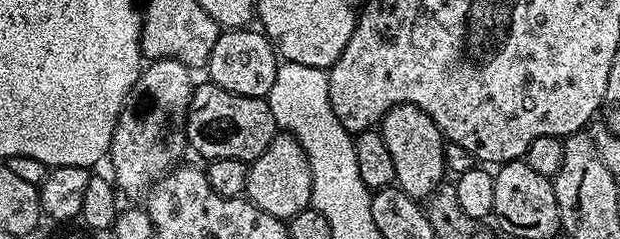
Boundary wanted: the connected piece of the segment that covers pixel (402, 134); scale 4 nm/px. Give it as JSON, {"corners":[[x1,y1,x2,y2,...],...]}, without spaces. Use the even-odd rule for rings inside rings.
{"corners":[[401,103,382,118,380,130,388,145,388,153,392,153,392,161,396,164,394,182,397,187,416,201,429,199,447,174,446,143,436,121,432,121,424,109,411,103]]}

